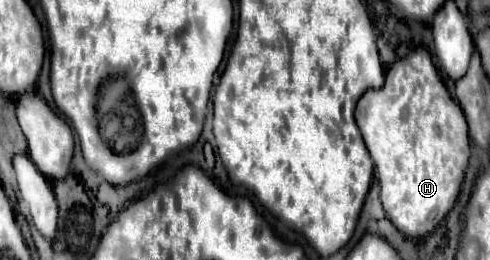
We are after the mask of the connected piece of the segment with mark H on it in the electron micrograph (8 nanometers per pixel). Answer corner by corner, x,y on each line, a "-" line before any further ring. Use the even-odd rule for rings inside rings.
422,47
422,49
416,49
414,55
404,57
402,61
396,61
396,63
388,69
384,87
380,87
380,89
376,89
376,91
370,89
370,91
366,91
366,93
360,97
358,107
356,107
356,123
358,123
360,131
362,131
362,137
364,137
364,141
366,141
366,147
368,147
368,151
370,151
372,159
374,159
374,165
376,165
376,177
378,177
378,183
380,183
380,189
382,189
380,197
382,197
382,205
384,205
386,215
390,217
390,221
394,223
394,227
396,227
400,233
404,233
404,235
408,235
408,237
424,237
424,235
428,235
430,231
434,231
434,229
440,225
440,221
446,217
446,213
454,207
454,203
456,203
456,199
458,199
460,185
462,185
462,181
464,181
464,171
466,171
466,167
468,167
470,139
468,139
468,125
466,125
464,113
462,113
462,109
458,109
458,105
452,101
452,97
448,95
444,83
442,83
440,77
436,75
436,69
434,69
434,65
432,65
432,61
430,61
428,51
-
414,55
416,55
418,67
412,67
412,69
414,69
414,75
412,75
412,73
406,71
406,65
410,65
410,61
414,61
414,59
412,59

